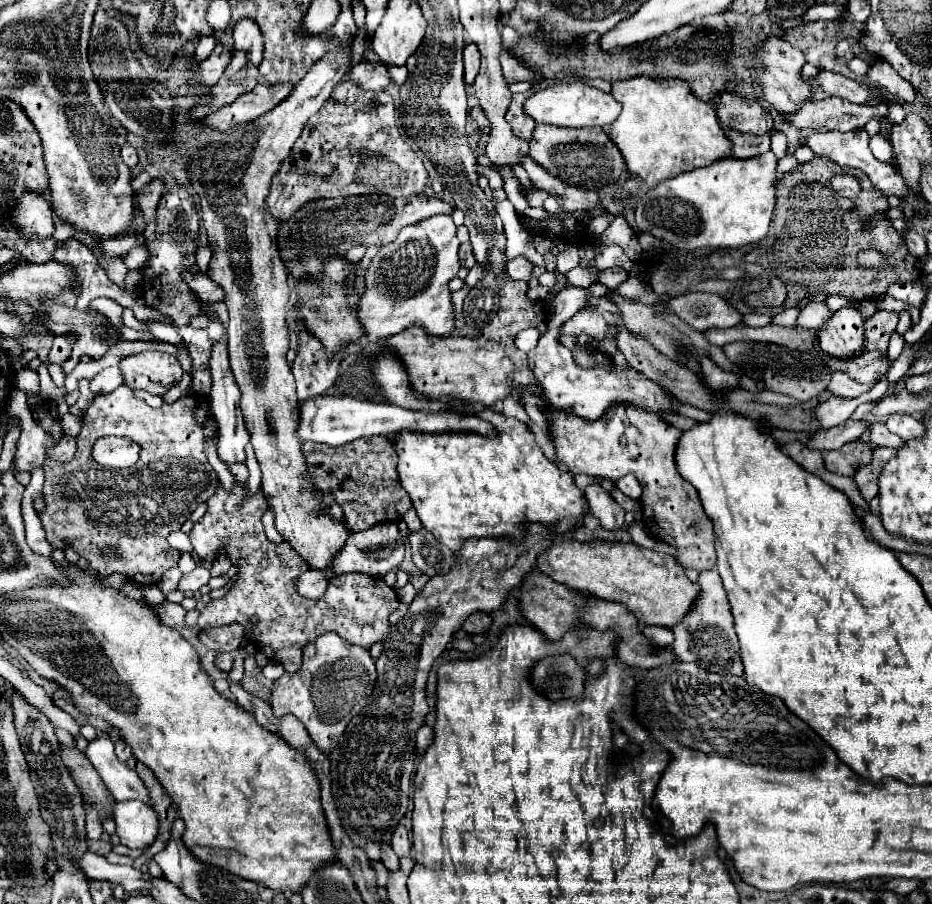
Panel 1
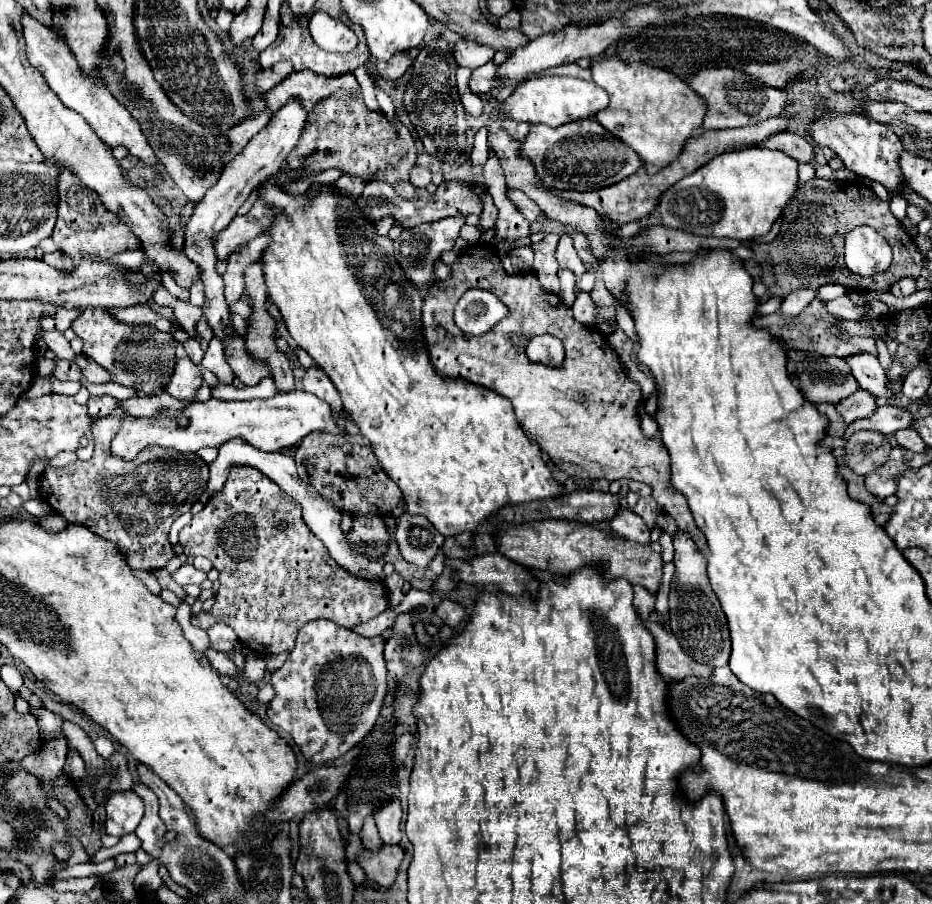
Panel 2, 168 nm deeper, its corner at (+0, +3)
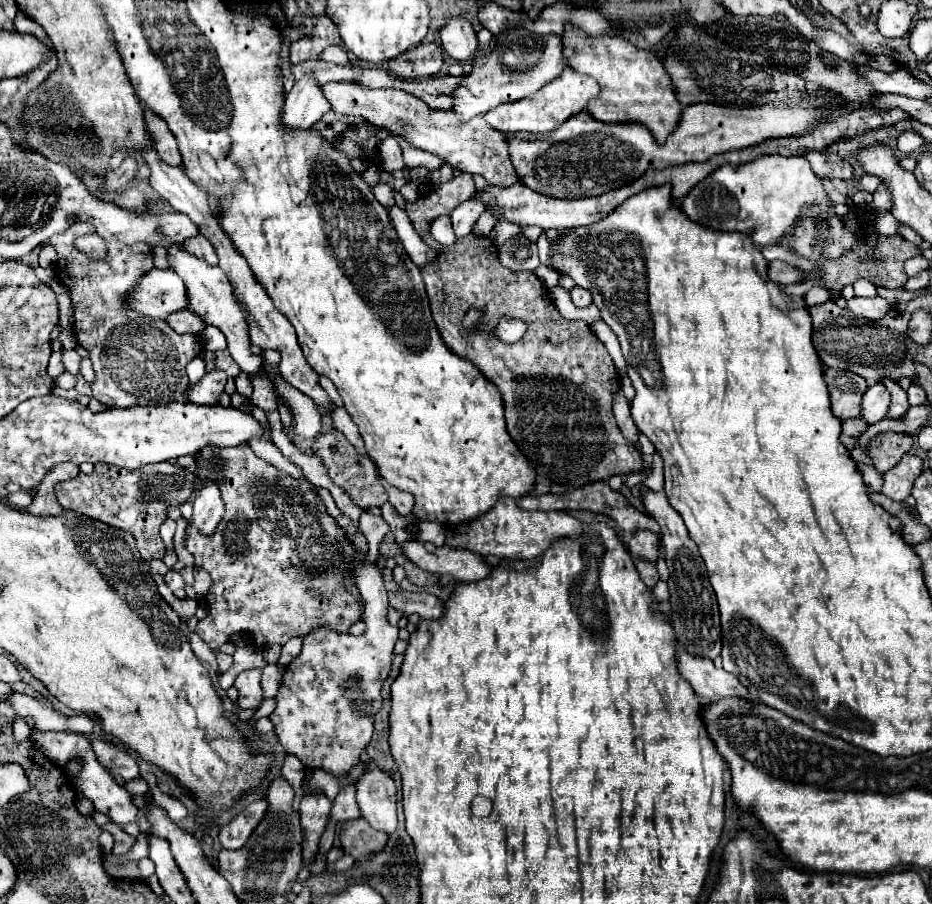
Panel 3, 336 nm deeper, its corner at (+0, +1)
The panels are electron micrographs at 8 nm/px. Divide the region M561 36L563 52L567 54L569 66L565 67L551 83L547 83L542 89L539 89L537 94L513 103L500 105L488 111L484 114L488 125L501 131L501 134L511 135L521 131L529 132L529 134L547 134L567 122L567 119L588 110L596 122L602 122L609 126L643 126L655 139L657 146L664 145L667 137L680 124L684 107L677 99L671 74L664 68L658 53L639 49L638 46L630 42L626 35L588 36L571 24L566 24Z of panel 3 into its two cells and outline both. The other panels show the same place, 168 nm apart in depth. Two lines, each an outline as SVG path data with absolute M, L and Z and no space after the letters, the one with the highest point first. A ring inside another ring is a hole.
M566 24L563 34L563 52L567 54L569 66L580 74L593 77L601 89L600 98L588 103L587 110L596 122L609 126L643 126L655 139L657 146L664 145L667 137L678 127L681 120L683 105L677 99L675 84L671 74L664 68L663 61L656 51L639 49L623 36L588 36L586 33Z
M567 66L556 79L539 89L537 94L495 107L484 114L484 118L488 125L501 131L501 134L511 135L521 131L529 134L547 134L567 122L567 119L587 110L588 103L594 98L600 98L600 93L601 89L593 77L580 74Z

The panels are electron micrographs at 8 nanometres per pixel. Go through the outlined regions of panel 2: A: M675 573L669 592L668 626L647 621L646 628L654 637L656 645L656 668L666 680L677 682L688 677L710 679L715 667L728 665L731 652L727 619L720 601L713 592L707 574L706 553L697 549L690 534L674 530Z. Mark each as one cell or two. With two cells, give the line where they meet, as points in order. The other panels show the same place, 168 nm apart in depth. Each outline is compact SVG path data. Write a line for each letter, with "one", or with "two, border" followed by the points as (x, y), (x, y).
A: two, border (667, 626), (686, 653), (697, 662), (709, 664), (713, 668)

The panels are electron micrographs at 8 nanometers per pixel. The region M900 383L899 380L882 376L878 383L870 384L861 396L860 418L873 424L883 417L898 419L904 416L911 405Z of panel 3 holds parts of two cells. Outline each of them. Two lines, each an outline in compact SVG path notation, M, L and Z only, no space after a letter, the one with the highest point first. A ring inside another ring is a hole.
M882 376L878 382L889 393L887 416L893 419L901 418L901 416L904 416L905 410L911 407L908 403L906 391L900 387L900 383L901 381L890 379L887 376Z
M878 383L870 384L861 396L860 418L868 424L877 423L887 417L889 393Z

